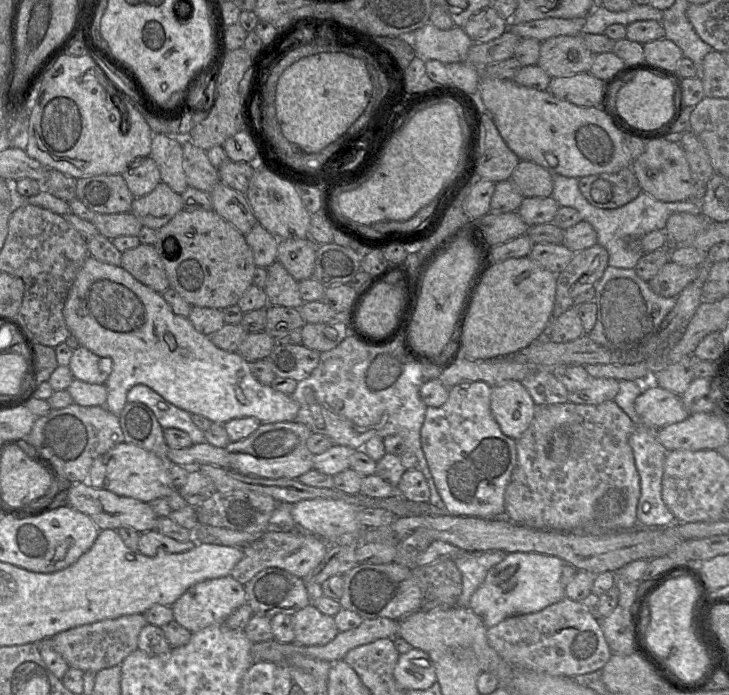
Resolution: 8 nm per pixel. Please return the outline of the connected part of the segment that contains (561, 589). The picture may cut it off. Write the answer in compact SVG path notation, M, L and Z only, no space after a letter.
M507 553L504 560L489 569L483 583L472 595L469 607L487 628L512 616L541 611L566 597L566 586L561 583L563 564L562 559L552 555Z

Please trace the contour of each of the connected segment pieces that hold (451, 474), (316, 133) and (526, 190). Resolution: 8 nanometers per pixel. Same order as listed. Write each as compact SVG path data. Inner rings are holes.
M482 381L465 382L449 389L448 400L440 407L428 407L425 420L421 427L420 439L425 459L427 460L430 472L433 476L435 486L441 496L446 511L454 516L470 516L479 518L493 518L505 515L504 494L507 485L510 482L513 469L517 461L516 440L506 436L500 429L499 424L494 419L490 408L491 386Z
M344 52L303 57L281 74L275 92L275 114L284 137L306 153L317 153L358 119L372 96L372 80L365 62Z
M520 160L511 174L510 181L524 198L549 197L553 191L552 174L528 160Z

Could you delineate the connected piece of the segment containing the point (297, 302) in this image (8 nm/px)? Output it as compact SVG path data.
M277 260L267 267L264 291L269 305L299 308L304 302L300 297L298 282Z

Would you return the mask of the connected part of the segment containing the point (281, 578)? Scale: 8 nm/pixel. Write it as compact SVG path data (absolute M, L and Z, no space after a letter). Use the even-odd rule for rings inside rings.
M276 567L258 572L244 587L246 603L260 616L293 615L312 603L305 581Z

